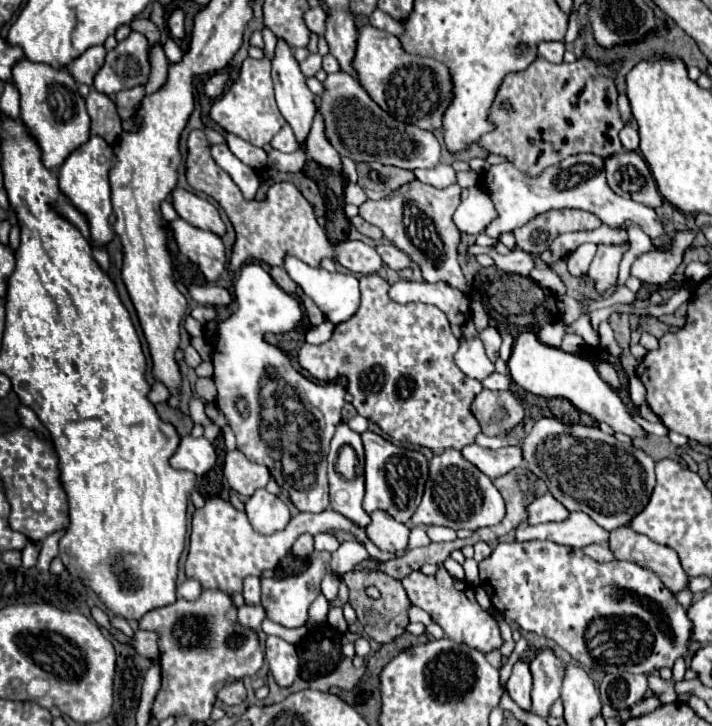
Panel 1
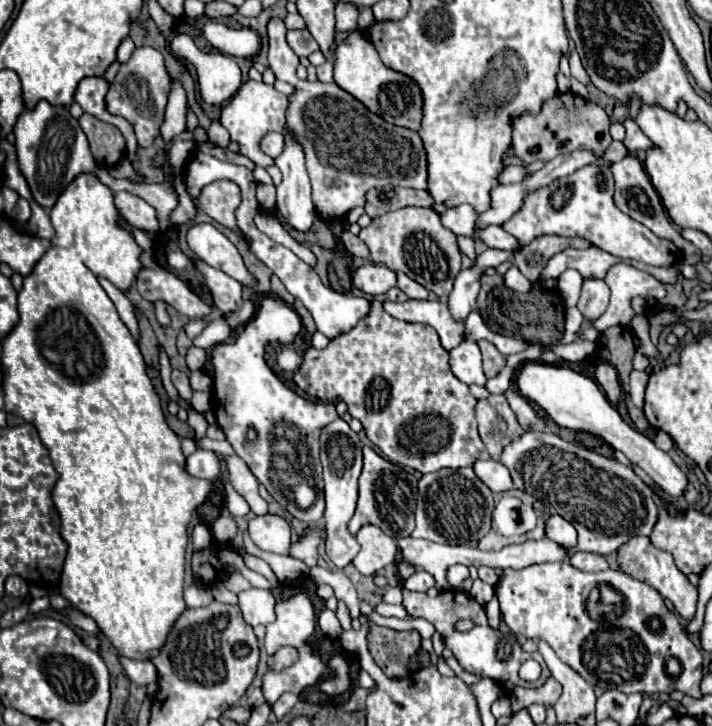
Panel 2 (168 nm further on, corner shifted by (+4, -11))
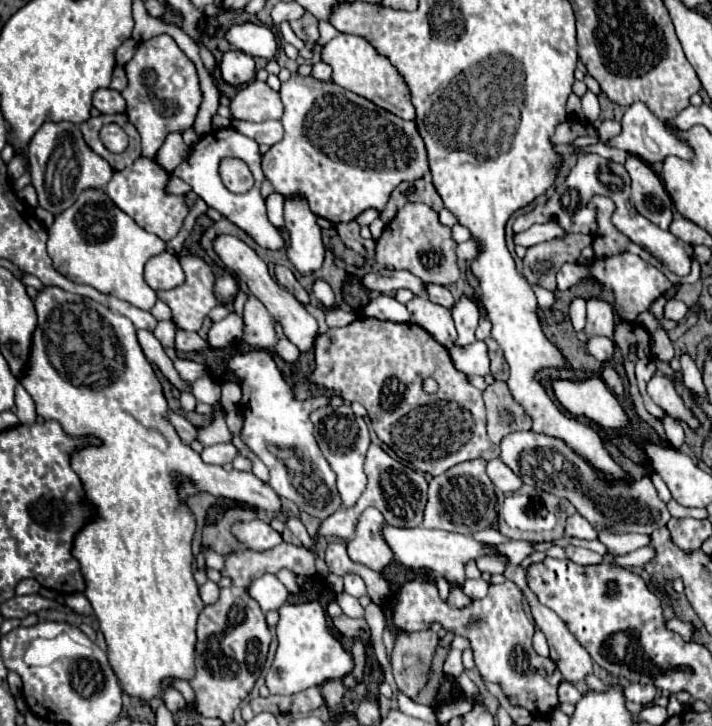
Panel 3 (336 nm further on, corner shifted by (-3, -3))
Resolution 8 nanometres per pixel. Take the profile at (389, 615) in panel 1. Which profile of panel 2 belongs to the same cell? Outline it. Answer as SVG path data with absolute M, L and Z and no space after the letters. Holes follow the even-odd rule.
M372 625L368 633L368 649L376 665L390 677L402 679L410 675L410 657L420 647L420 635L416 631L392 631L386 627Z

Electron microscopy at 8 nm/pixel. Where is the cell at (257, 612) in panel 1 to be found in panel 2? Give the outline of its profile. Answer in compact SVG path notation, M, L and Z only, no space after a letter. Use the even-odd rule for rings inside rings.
M246 589L238 593L238 607L244 615L244 621L252 627L268 625L274 619L276 599L270 589Z

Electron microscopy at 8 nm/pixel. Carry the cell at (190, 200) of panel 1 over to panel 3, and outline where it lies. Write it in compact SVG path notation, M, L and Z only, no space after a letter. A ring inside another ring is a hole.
M217 235L213 239L213 251L219 255L219 259L225 263L225 267L241 283L245 283L257 299L261 299L261 303L267 307L271 317L277 319L283 325L283 331L285 331L287 339L291 343L295 343L299 347L299 351L307 351L307 349L313 347L313 341L315 341L315 335L317 335L317 321L305 311L305 307L287 289L281 289L277 285L277 281L269 275L269 269L267 269L265 261L249 245L245 245L241 239L237 239L233 235Z

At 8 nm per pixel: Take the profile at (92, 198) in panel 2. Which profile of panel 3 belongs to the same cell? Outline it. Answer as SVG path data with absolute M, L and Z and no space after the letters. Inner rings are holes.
M85 189L69 209L59 213L47 241L47 253L63 277L73 283L93 285L101 293L115 295L145 311L155 305L157 295L143 279L143 265L165 249L167 243L161 237L139 227L103 189Z

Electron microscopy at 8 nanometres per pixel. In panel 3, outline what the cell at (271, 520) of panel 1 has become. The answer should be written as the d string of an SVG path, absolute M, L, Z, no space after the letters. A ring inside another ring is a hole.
M255 519L255 521L247 521L247 523L235 523L231 527L233 535L237 537L237 541L241 541L243 545L257 549L257 551L265 551L271 549L279 543L283 543L281 533L277 533L269 523Z

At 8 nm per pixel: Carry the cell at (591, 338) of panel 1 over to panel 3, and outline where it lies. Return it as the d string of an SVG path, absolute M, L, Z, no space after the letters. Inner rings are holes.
M621 253L621 255L611 257L611 259L597 259L591 265L565 263L559 269L559 273L557 273L557 287L561 291L565 291L571 285L575 285L577 281L581 281L583 277L593 277L603 287L611 287L613 289L613 293L615 293L615 313L623 321L637 321L637 315L647 311L651 301L657 299L659 295L663 295L671 287L667 277L657 267L653 267L647 261L643 261L639 255L631 255L631 253Z

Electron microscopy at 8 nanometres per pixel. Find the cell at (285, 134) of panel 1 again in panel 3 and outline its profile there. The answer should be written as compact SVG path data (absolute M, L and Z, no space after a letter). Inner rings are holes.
M233 119L233 127L239 129L243 135L255 139L257 143L275 145L283 139L283 125L281 121L263 121L263 123L249 123L249 121L237 121Z

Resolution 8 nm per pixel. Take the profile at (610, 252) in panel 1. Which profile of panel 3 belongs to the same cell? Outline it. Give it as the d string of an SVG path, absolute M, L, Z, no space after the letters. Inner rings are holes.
M601 297L587 299L587 329L585 333L579 333L579 339L585 343L589 335L613 337L613 325L615 325L613 305Z

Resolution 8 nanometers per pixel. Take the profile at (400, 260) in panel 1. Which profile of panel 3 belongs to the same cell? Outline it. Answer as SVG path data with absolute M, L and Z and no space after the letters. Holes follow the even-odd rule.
M427 283L427 285L423 287L423 291L425 291L425 295L427 295L429 301L433 301L433 303L437 303L437 305L443 305L443 307L449 307L449 309L451 309L451 305L453 305L453 301L455 301L453 295L449 293L449 289L443 287L443 285Z

